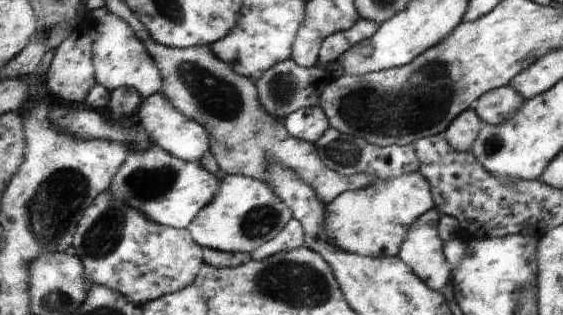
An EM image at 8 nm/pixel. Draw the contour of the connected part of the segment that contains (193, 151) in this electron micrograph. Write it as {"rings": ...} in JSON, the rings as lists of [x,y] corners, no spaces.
{"rings":[[[161,92],[142,99],[142,104],[140,104],[137,112],[138,125],[146,130],[146,134],[150,136],[154,145],[169,151],[176,158],[202,165],[202,158],[206,158],[206,154],[210,152],[210,140],[208,131],[201,123],[194,122],[194,119],[179,111],[174,103],[170,102],[170,99]]]}

